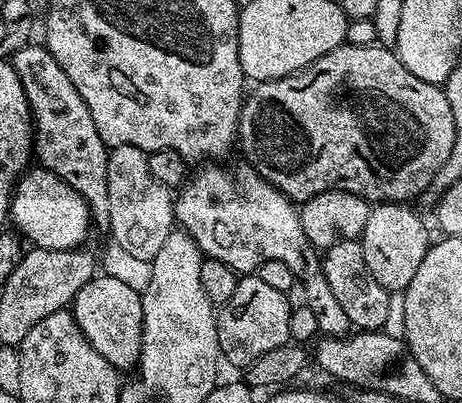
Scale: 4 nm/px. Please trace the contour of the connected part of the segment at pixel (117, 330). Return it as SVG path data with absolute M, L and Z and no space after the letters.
M99 273L84 283L71 304L76 323L97 353L118 371L134 370L142 351L143 307L139 291Z

